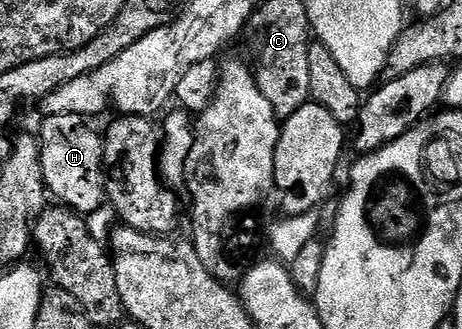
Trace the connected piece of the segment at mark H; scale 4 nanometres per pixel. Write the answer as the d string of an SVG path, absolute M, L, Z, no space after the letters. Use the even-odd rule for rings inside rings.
M48 114L41 119L40 145L42 175L46 189L59 203L78 215L87 216L107 201L107 171L102 160L104 138L89 126L81 114Z

